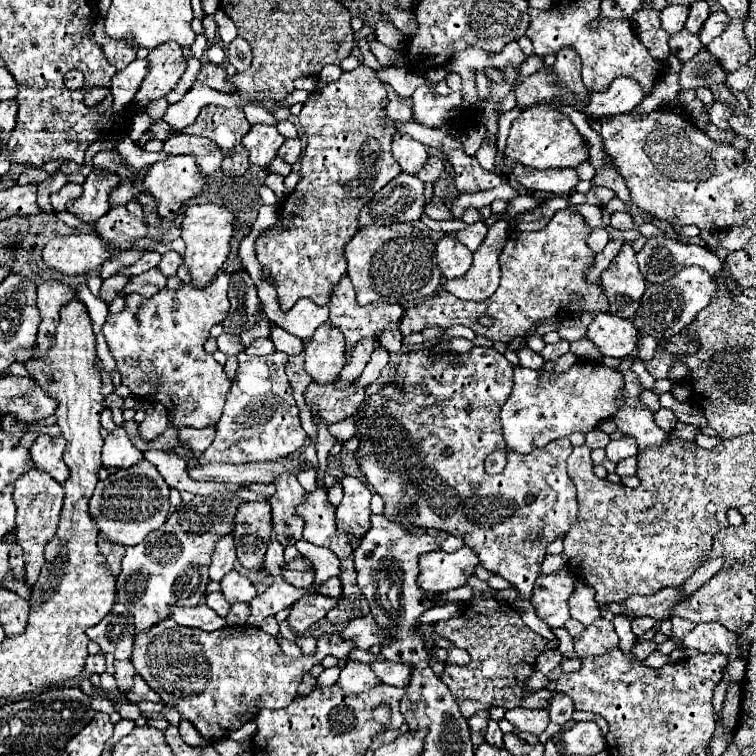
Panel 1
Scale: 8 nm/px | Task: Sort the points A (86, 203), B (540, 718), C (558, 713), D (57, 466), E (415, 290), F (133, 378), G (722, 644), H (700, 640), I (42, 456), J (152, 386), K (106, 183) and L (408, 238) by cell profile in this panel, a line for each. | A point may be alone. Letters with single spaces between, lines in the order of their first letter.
A K
B
C
D I
E L
F J
G H

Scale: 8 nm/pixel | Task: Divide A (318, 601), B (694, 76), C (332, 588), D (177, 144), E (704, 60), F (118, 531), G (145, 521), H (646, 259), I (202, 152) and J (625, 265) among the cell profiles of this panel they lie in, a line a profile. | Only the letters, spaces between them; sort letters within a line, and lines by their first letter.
A
B E
C
D I
F G
H
J

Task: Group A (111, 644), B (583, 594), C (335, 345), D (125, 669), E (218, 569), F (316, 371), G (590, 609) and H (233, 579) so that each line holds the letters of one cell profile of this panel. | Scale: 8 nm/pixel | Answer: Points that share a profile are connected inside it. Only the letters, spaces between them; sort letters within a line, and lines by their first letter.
A
B G
C F
D
E
H

